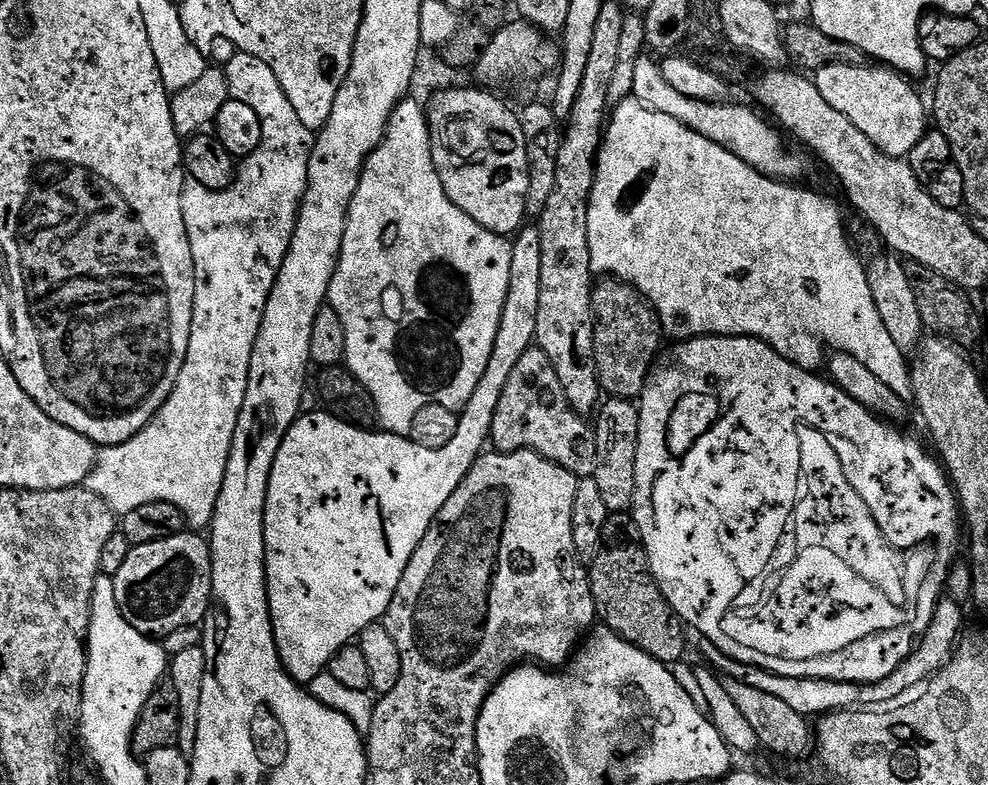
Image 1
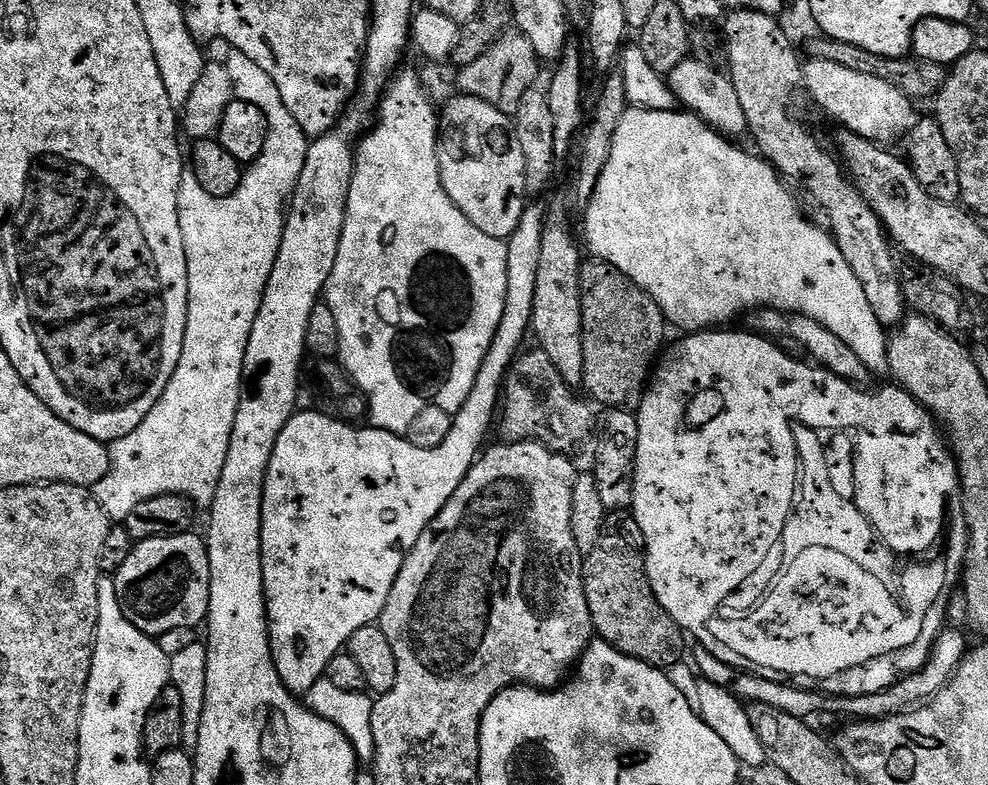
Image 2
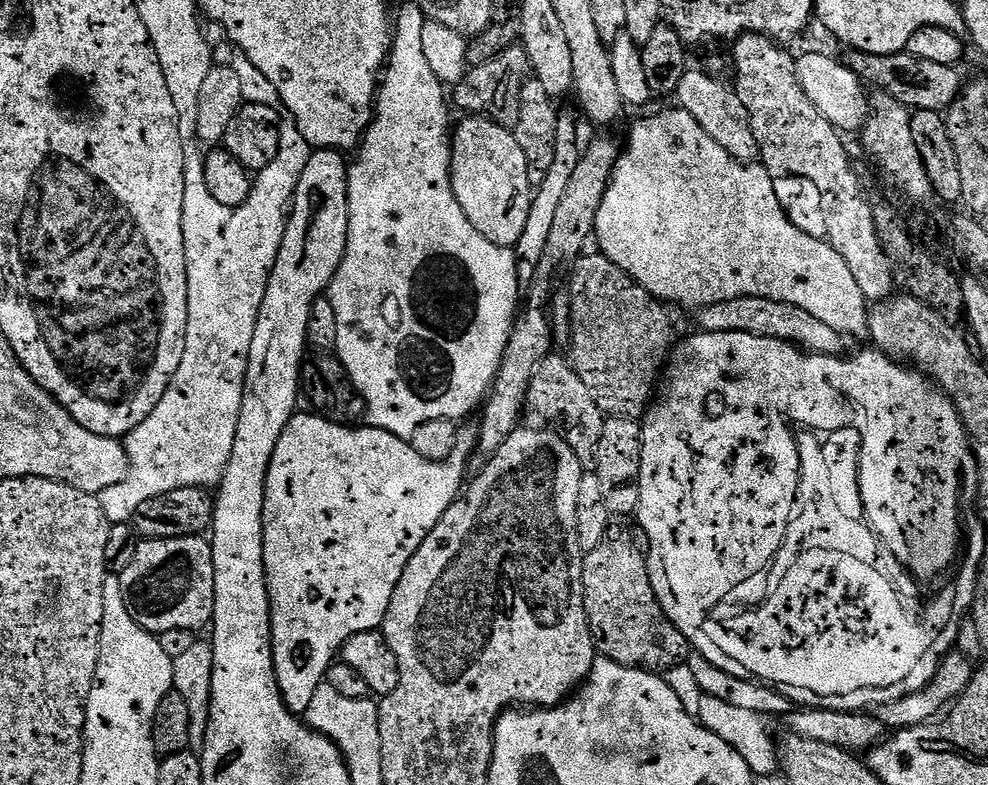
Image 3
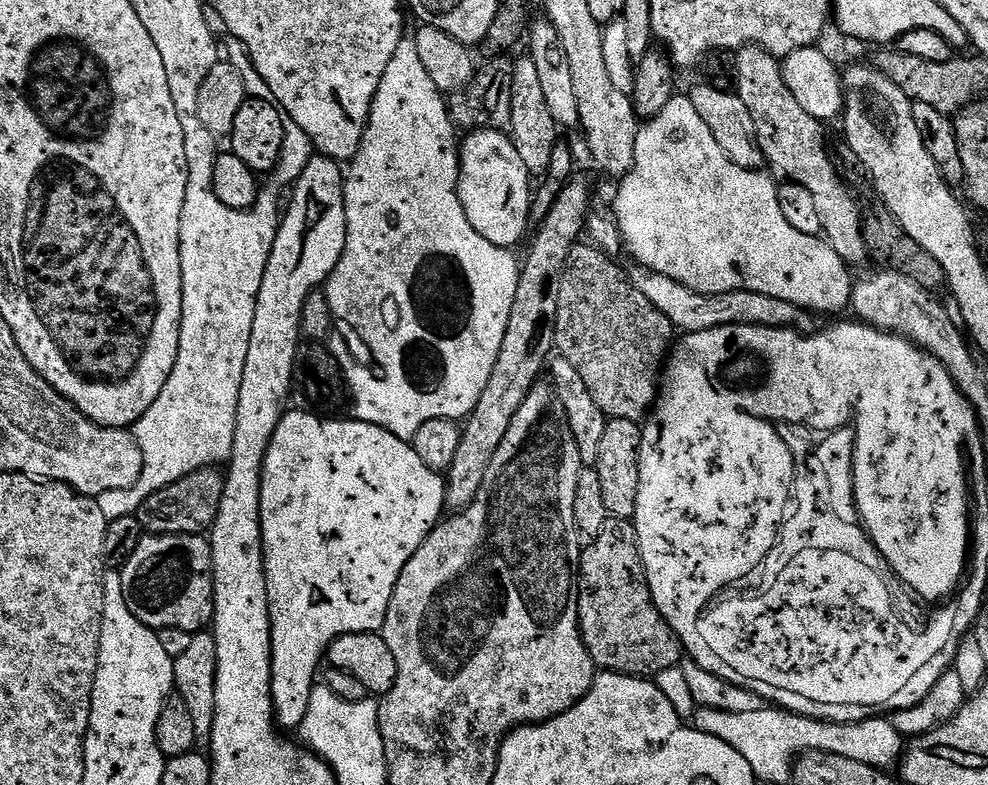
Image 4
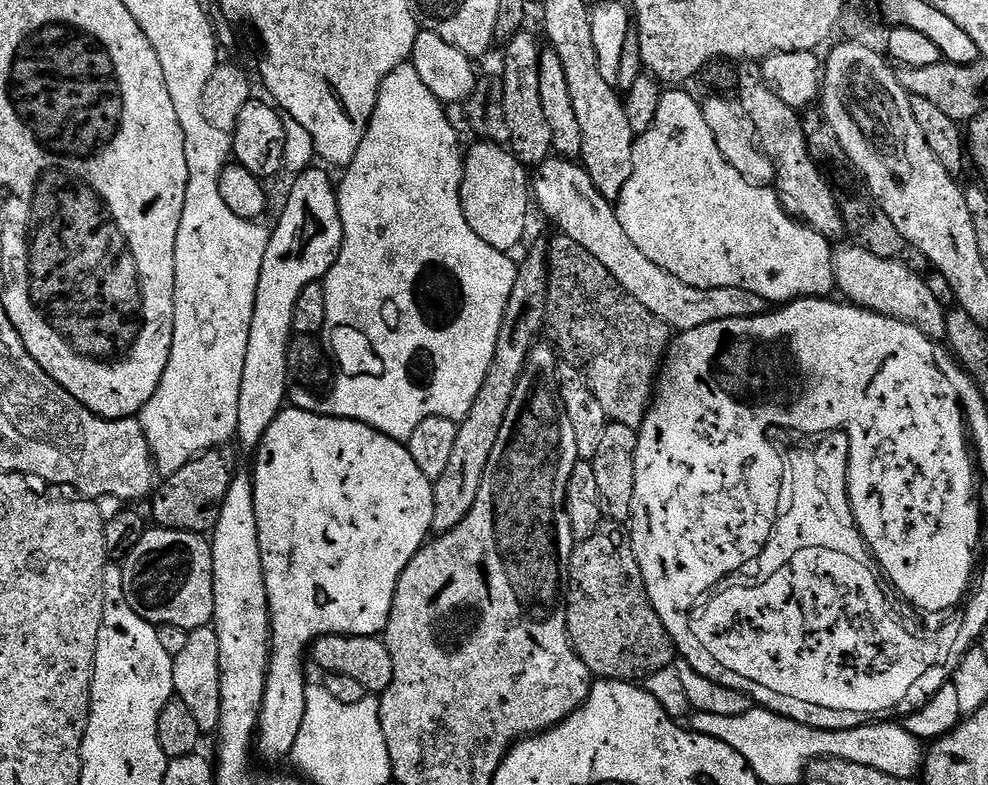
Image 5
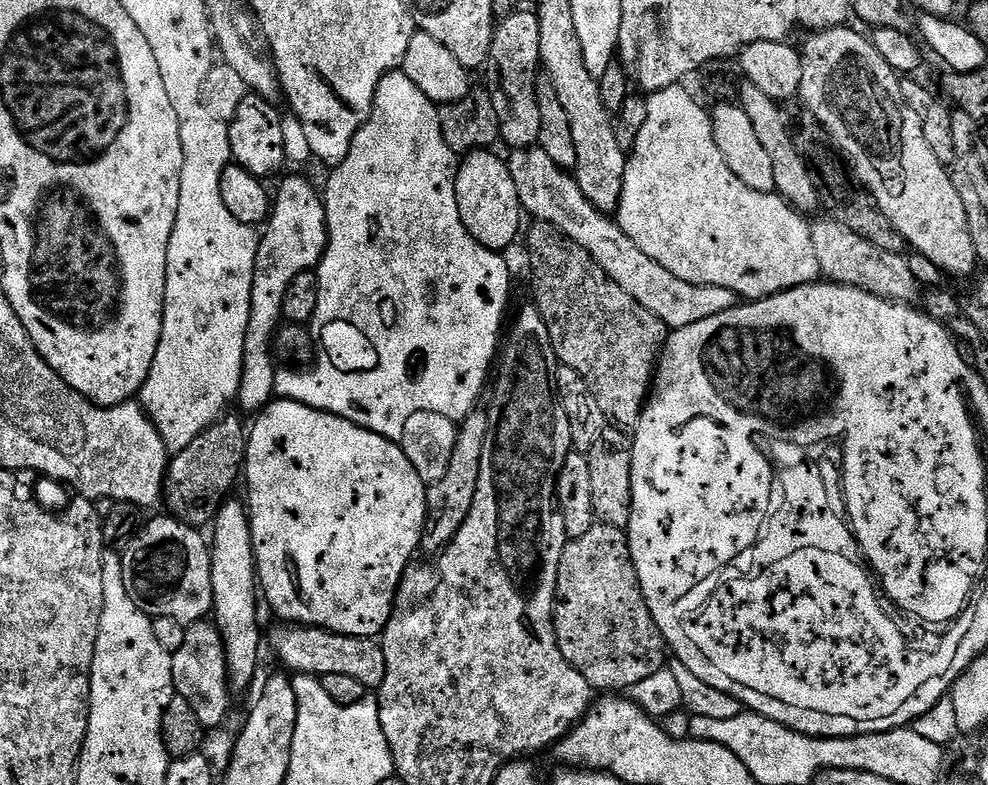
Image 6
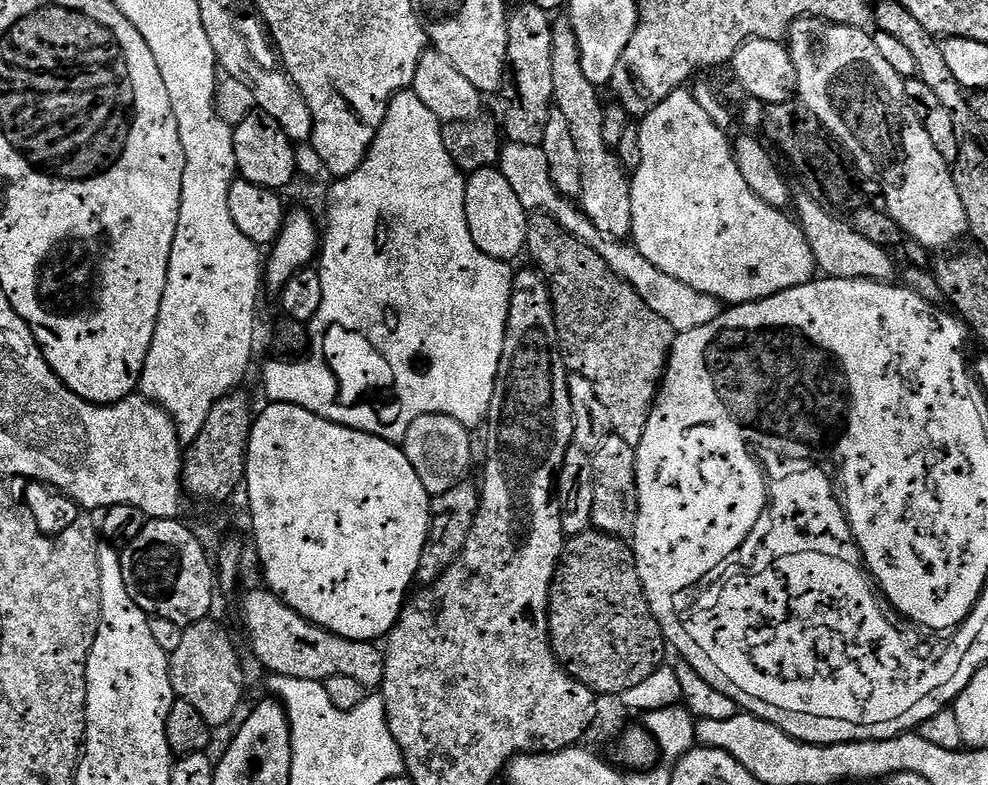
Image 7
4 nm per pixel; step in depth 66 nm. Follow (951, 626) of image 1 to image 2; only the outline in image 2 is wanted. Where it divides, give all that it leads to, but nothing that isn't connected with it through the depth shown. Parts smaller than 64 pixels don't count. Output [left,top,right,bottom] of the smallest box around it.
[695,627,970,720]

